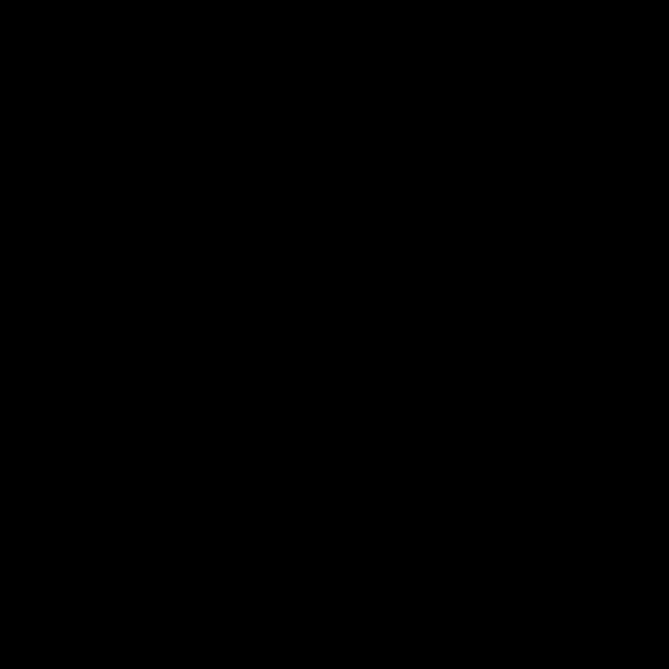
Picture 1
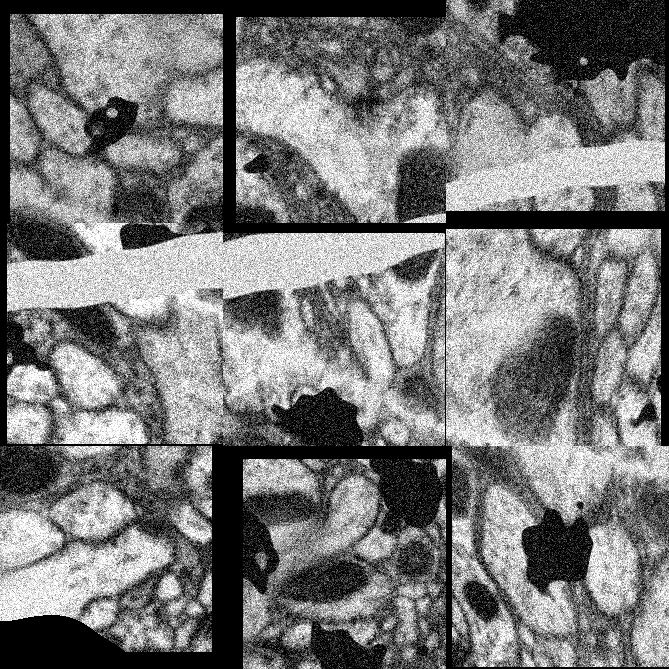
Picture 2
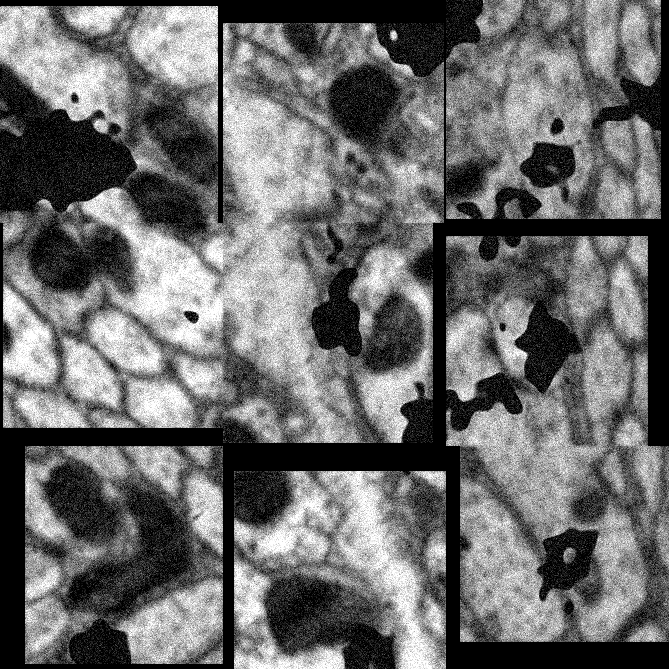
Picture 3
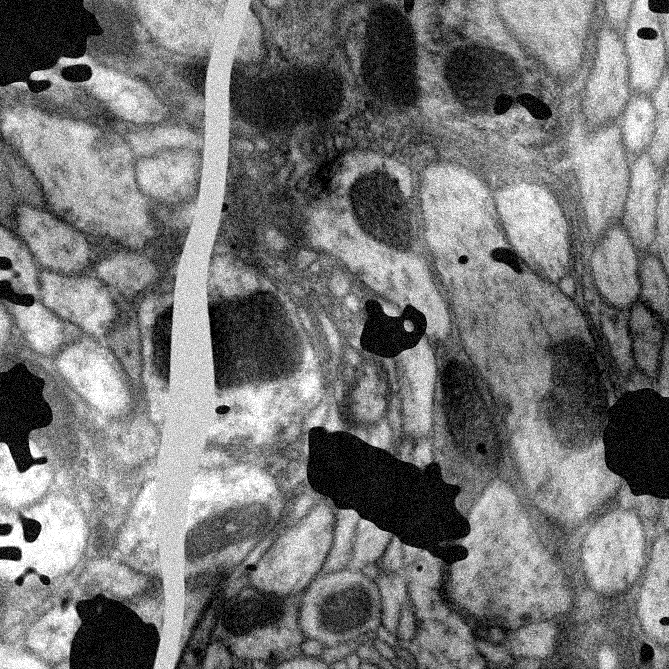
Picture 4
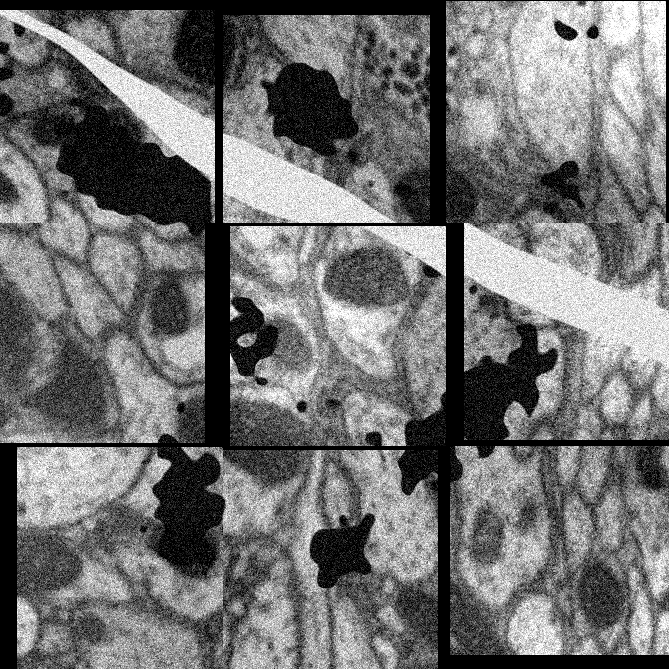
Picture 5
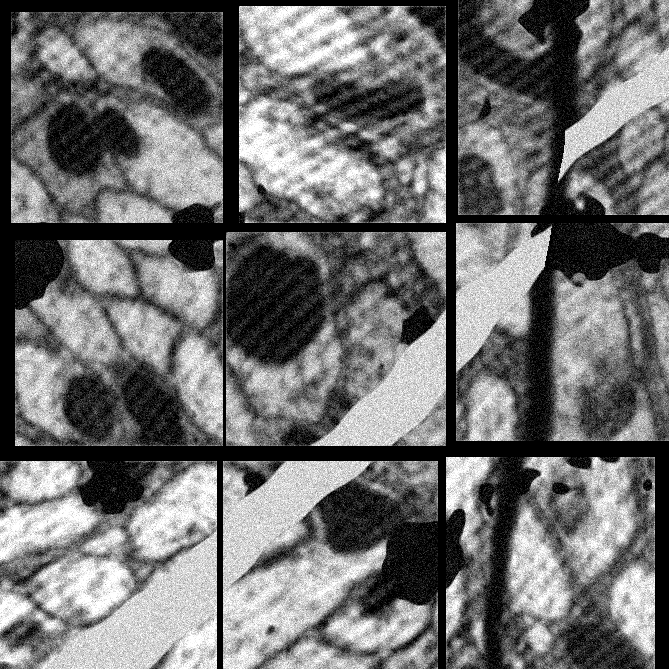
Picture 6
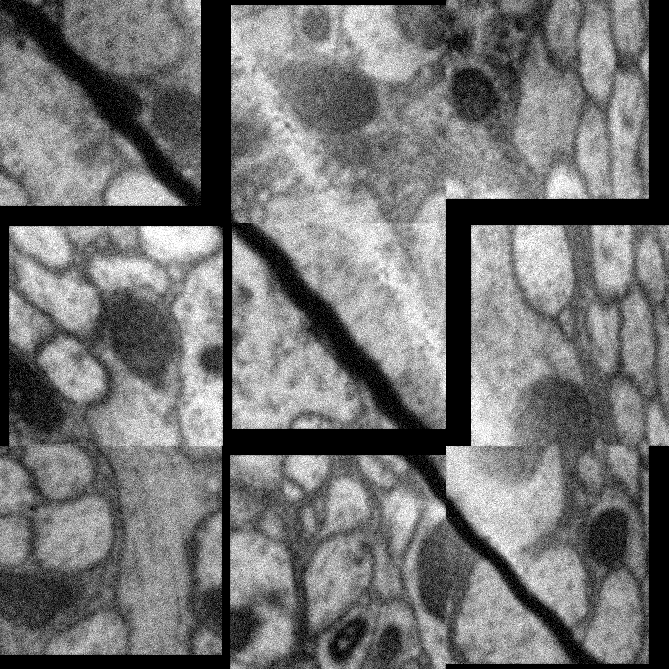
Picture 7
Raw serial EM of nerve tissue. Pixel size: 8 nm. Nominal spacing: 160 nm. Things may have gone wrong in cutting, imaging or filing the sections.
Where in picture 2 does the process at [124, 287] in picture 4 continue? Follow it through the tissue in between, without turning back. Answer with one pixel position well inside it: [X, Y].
[154, 154]

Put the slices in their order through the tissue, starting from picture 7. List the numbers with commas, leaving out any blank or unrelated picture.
7, 2, 4, 6, 3, 5

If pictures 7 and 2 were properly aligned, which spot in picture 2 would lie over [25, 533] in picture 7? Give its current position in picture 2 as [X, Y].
[65, 424]

